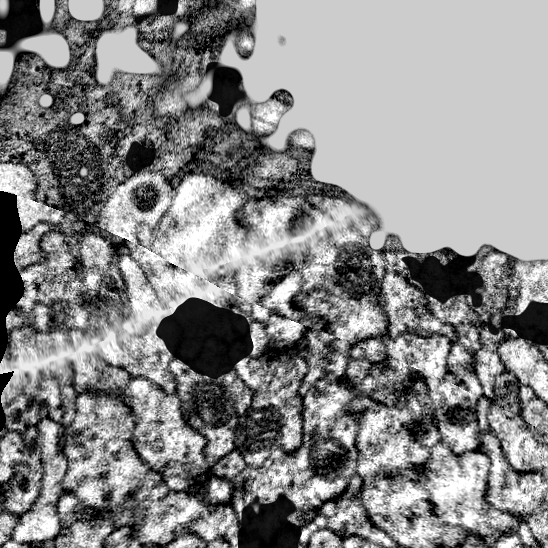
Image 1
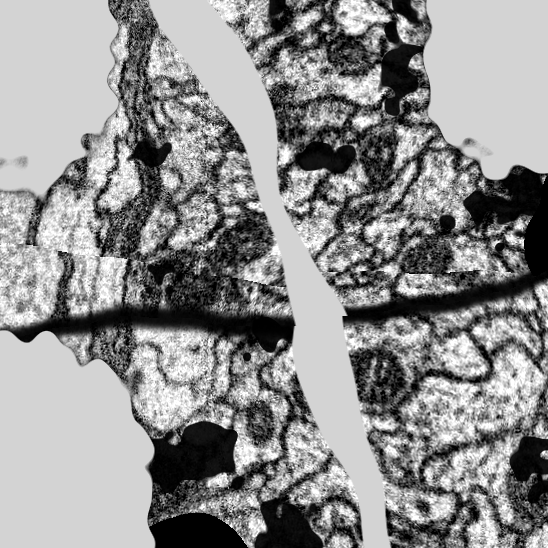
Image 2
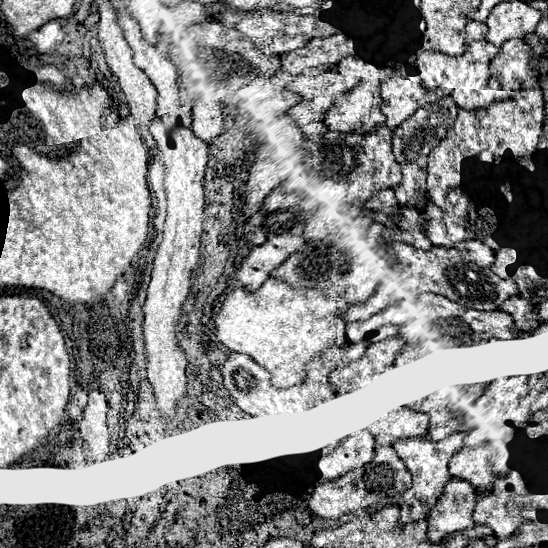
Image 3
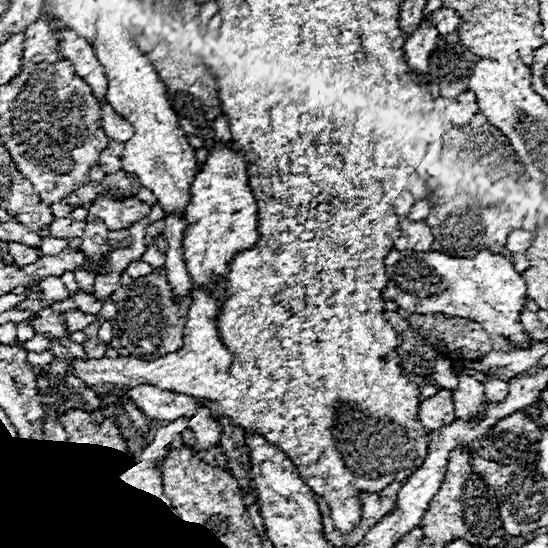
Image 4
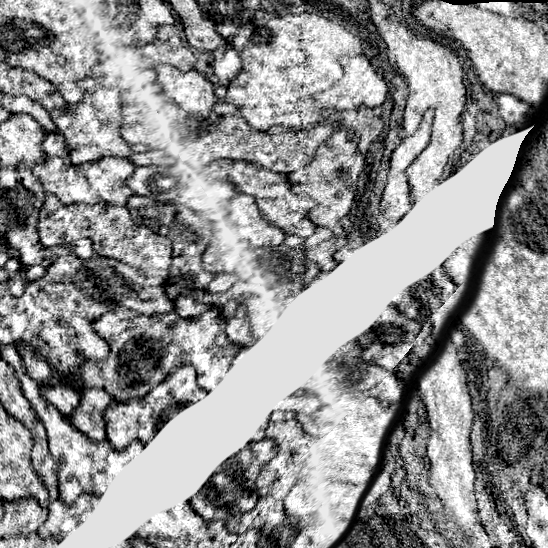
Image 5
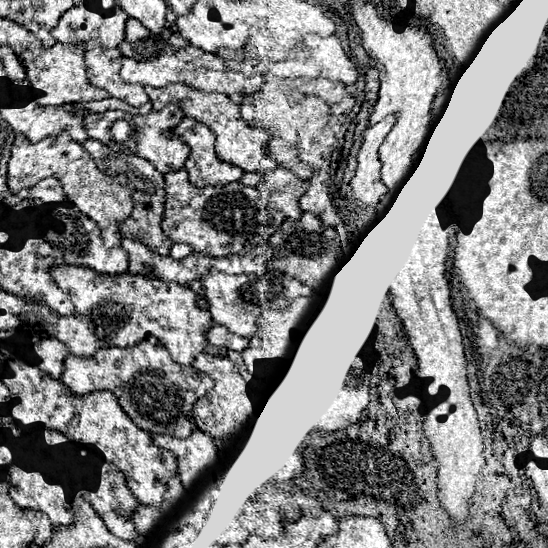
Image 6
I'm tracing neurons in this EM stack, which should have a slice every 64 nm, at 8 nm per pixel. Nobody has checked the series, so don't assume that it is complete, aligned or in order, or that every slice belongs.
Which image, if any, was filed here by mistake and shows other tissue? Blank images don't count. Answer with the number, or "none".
4

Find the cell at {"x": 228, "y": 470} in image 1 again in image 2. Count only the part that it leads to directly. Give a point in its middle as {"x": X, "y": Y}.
{"x": 489, "y": 334}

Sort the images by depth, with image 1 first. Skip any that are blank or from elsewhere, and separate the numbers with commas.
1, 3, 5, 6, 2

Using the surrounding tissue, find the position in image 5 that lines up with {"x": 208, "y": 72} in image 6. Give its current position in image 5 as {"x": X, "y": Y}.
{"x": 258, "y": 148}

